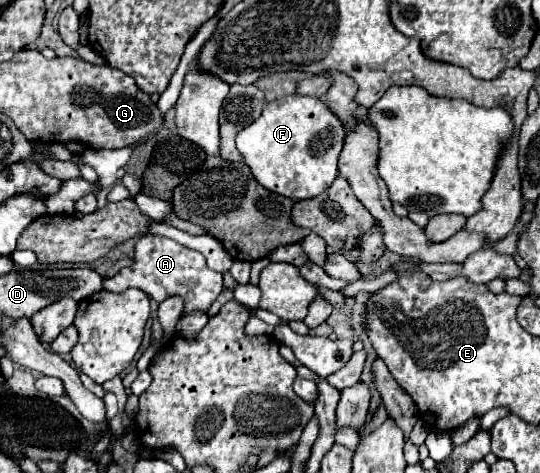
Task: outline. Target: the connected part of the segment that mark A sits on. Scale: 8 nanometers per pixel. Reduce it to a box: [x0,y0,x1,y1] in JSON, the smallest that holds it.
[103,236,223,314]

